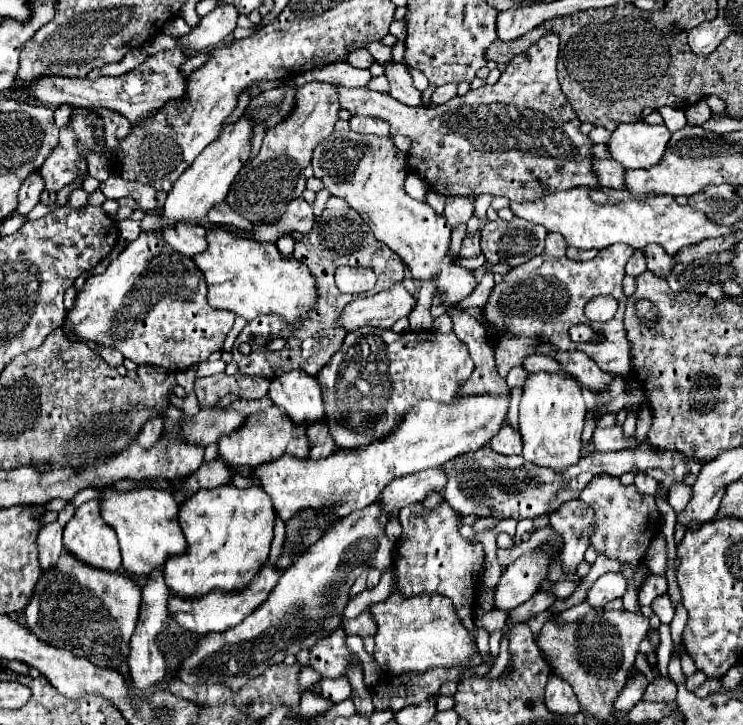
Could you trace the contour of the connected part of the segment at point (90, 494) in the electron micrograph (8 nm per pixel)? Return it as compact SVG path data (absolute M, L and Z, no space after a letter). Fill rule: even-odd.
M85 488L85 489L80 490L75 495L75 497L73 498L71 502L75 508L78 508L81 504L85 502L88 502L96 498L99 499L101 494L102 494L102 491L100 491L100 489L98 488L97 490L93 488Z

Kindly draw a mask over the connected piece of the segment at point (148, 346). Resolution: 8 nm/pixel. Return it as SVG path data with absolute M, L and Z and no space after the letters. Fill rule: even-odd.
M146 233L128 243L128 247L108 265L104 273L86 279L84 287L76 293L74 307L66 311L62 329L66 337L68 333L74 333L84 343L116 349L136 365L154 365L178 373L206 361L212 351L222 351L234 319L234 313L210 309L206 301L206 281L190 257L170 249L158 233Z

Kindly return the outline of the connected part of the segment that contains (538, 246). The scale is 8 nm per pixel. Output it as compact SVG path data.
M514 217L512 221L488 221L482 229L480 247L486 263L506 263L518 267L534 255L542 253L548 231L542 225L532 225Z

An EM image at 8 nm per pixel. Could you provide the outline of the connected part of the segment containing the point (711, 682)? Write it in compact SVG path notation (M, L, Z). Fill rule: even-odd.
M716 678L707 679L700 687L698 687L694 691L694 694L697 697L704 698L709 694L716 693L717 691L719 691L721 686L722 683L720 679Z

